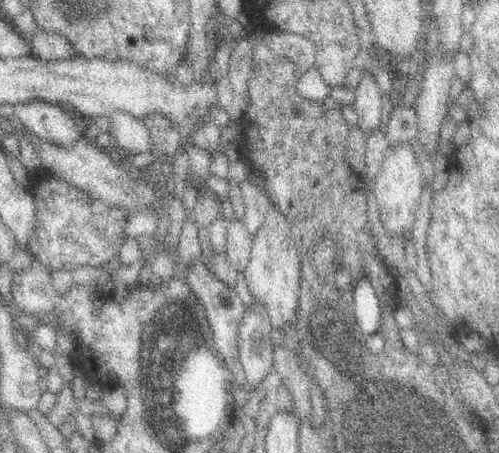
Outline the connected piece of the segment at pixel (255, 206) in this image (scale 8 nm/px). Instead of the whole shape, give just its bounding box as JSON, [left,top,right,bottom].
[239,180,270,236]

